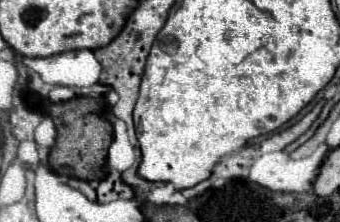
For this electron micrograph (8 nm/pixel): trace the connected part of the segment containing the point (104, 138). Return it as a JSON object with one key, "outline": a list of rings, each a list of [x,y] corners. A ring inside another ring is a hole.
{"outline":[[[77,96],[69,102],[47,106],[47,112],[51,114],[57,128],[55,146],[51,148],[51,154],[49,154],[49,166],[55,174],[79,178],[87,182],[105,178],[103,164],[107,158],[107,148],[111,144],[113,128],[101,116],[97,116],[97,112],[103,110],[103,106],[105,106],[103,96],[87,96],[87,98]]]}

